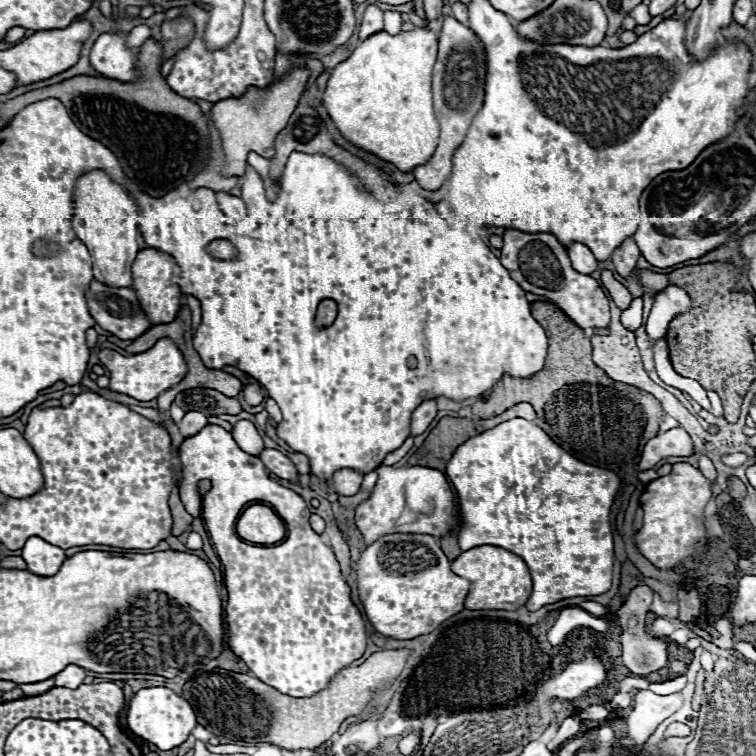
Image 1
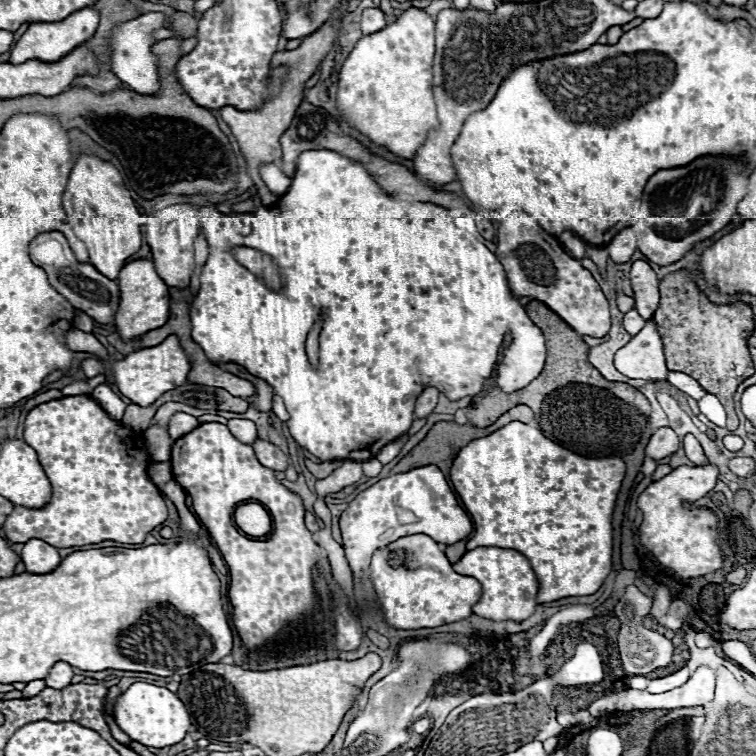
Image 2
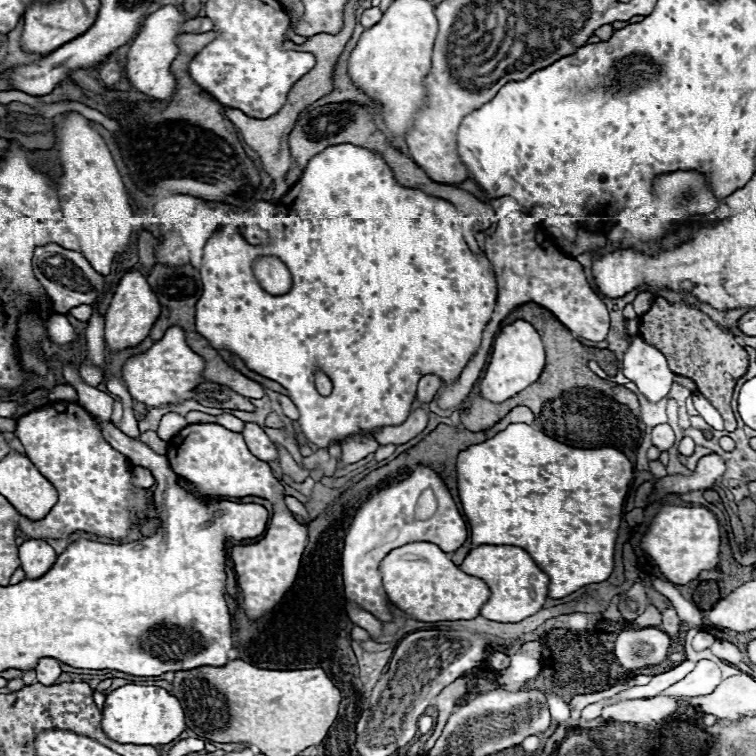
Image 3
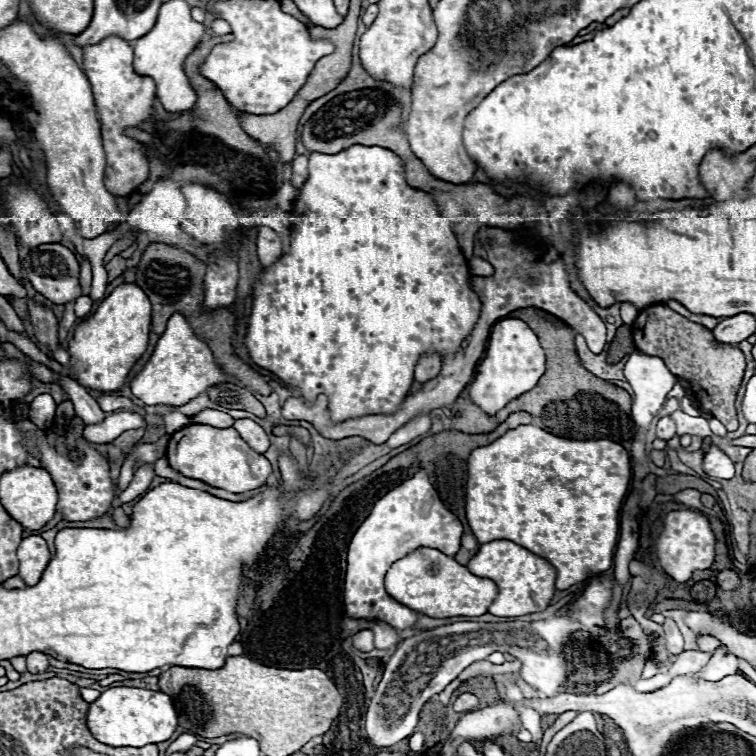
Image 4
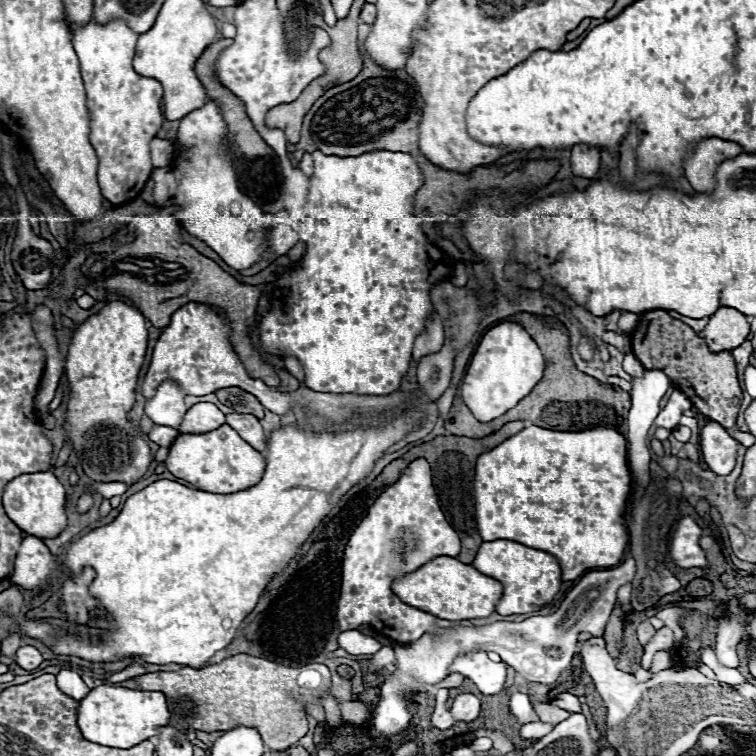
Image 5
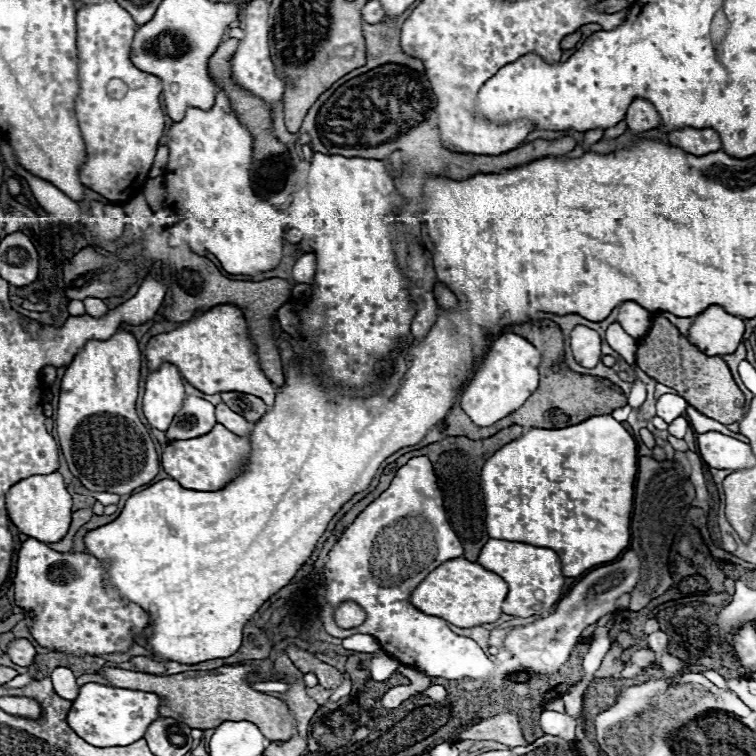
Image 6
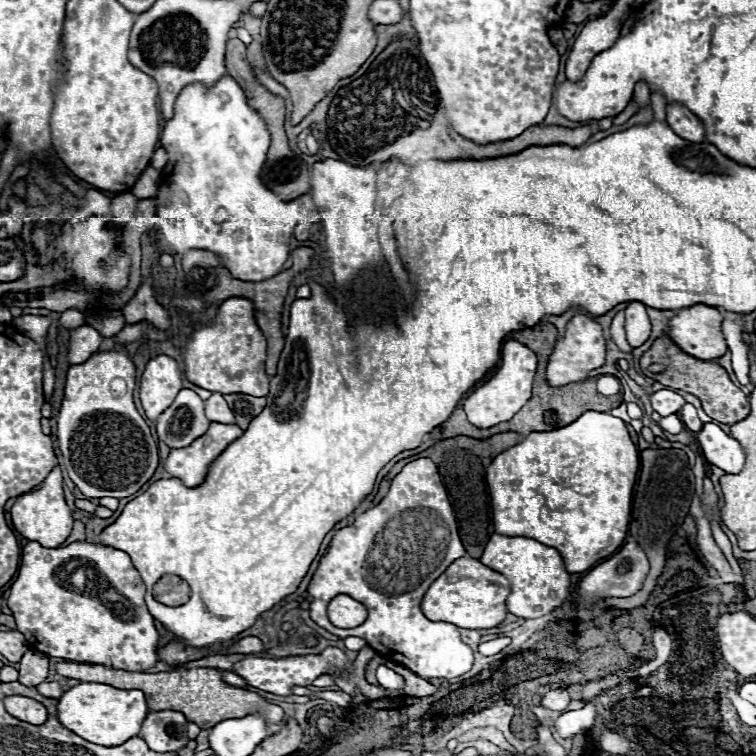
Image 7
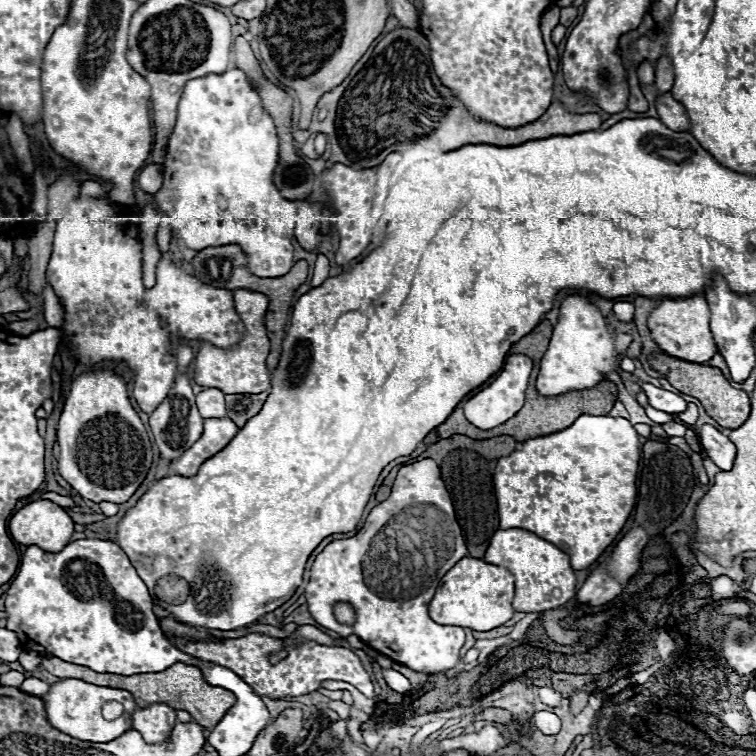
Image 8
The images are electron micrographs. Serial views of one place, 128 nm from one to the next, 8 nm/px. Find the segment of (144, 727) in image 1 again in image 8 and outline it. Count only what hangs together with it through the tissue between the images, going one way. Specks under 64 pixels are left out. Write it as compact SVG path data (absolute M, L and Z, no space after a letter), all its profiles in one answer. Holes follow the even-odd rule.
M66 678L58 684L52 684L50 692L46 696L42 696L42 700L46 702L48 720L56 730L60 730L72 738L86 740L86 742L112 742L114 738L120 738L122 734L126 734L132 728L132 714L138 708L128 690L96 686L96 684L90 684L84 680L76 680L76 678ZM112 700L120 702L124 706L124 712L116 720L104 720L102 706Z

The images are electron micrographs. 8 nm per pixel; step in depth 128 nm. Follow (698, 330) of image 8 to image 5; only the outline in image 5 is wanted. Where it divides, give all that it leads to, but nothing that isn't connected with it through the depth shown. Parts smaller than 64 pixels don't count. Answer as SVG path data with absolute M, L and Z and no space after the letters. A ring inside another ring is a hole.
M720 308L710 316L708 326L700 332L712 352L734 350L750 334L750 324L744 314L734 308Z

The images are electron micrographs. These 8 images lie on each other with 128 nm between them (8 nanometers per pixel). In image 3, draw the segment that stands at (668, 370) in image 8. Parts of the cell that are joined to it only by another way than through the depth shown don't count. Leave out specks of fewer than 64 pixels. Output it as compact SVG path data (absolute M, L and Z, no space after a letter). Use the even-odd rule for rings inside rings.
M656 296L652 308L640 318L640 336L666 356L674 374L688 376L696 382L698 392L706 396L722 414L726 430L734 432L736 420L730 408L730 398L736 380L748 372L748 352L736 342L732 328L716 324L710 316L686 302L672 304L666 298Z

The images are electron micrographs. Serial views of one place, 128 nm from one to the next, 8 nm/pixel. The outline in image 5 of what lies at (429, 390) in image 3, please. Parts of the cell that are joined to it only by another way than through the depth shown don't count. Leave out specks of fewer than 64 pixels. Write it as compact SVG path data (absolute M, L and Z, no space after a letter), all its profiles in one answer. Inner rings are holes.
M438 316L432 318L432 322L426 326L426 330L416 338L414 342L414 362L420 364L424 356L438 354L444 344L444 330L442 330L442 320Z

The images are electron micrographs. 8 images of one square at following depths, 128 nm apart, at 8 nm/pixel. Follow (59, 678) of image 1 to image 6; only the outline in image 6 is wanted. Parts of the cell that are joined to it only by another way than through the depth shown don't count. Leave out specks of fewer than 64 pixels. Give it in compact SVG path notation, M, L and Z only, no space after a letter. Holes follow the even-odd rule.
M18 638L18 640L10 642L8 656L18 666L30 666L34 656L36 656L36 650L34 650L34 646L26 638Z

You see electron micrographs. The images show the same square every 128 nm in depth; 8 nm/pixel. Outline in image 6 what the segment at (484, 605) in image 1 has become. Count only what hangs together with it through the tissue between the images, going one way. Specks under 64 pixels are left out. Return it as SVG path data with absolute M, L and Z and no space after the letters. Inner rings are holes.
M490 538L480 550L478 564L506 580L510 590L502 604L504 614L520 616L520 618L546 614L562 596L562 586L564 586L562 566L560 566L558 554L550 548L538 548L524 542L508 542L508 540Z

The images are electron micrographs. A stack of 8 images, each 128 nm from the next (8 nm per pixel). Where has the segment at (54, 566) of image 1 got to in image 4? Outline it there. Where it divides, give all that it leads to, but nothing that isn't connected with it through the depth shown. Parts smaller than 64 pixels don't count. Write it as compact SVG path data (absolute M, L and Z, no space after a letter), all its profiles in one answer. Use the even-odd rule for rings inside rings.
M28 536L18 546L18 560L20 560L20 576L28 586L36 584L48 566L52 554L46 546L46 540L42 536Z

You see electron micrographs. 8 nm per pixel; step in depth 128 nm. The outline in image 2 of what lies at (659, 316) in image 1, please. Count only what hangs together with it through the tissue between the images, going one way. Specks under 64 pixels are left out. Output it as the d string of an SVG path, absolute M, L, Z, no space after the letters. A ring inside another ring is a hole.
M648 320L646 326L614 356L614 366L628 378L642 380L666 380L666 364L662 354L662 336L654 320Z

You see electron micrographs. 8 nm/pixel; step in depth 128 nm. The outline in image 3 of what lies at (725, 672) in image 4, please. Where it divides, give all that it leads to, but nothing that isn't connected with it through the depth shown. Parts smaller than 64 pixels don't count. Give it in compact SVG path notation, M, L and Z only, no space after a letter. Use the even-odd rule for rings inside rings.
M700 660L684 680L666 688L662 694L676 696L676 698L706 696L706 694L712 694L720 682L722 682L722 672L718 664L712 660Z

